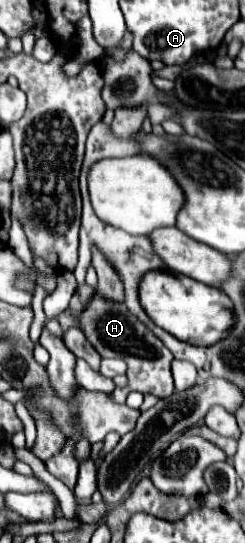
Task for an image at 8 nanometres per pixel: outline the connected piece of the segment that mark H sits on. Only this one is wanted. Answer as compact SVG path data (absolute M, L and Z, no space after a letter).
M94 297L90 305L80 313L80 329L84 331L86 339L94 345L94 349L102 357L118 357L124 359L128 365L128 389L156 395L158 399L164 399L174 393L170 363L172 353L158 341L158 337L152 335L128 309L124 303L108 303L102 297Z

